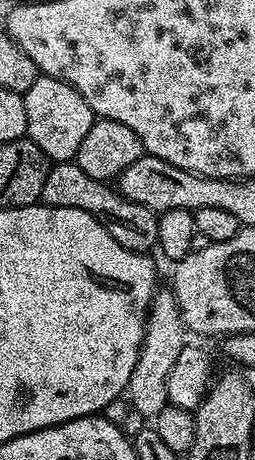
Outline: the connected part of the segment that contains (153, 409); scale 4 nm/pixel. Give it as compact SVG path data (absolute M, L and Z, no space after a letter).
M158 290L150 307L150 315L146 319L139 361L136 362L131 381L126 387L126 398L136 414L138 412L143 417L155 419L162 409L169 405L167 377L170 376L179 353L187 345L185 335L187 336L187 328L182 321L172 290Z

